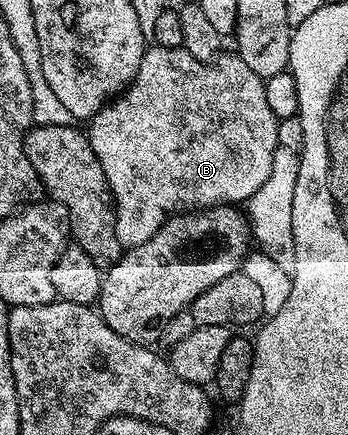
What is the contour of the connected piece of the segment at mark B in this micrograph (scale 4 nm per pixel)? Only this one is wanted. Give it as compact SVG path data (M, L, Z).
M153 45L146 50L143 61L129 86L112 101L106 103L101 112L93 116L87 127L89 144L95 157L99 159L99 165L103 165L109 193L113 197L115 237L119 237L122 248L138 247L143 245L143 241L151 241L151 237L155 237L155 233L159 233L159 229L169 220L169 217L178 214L182 209L204 209L244 204L256 193L259 185L263 185L263 181L267 181L267 177L271 177L271 165L275 161L275 153L278 149L278 120L275 113L271 113L271 108L267 106L267 97L263 94L264 88L265 81L255 73L251 73L247 61L243 61L236 53L222 54L212 65L206 65L197 61L195 57L191 57L191 53L187 53L184 46L165 48Z

